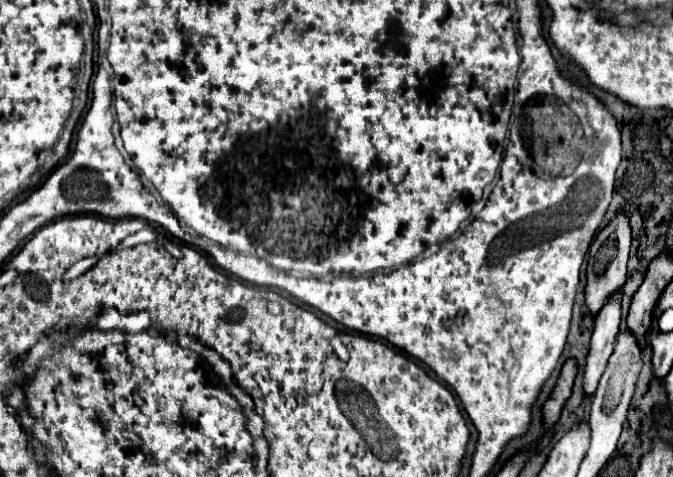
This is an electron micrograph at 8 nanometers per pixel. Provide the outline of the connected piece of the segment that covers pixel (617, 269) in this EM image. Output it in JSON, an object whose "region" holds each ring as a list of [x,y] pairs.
{"region":[[[618,210],[616,216],[600,230],[600,234],[596,236],[596,240],[590,246],[586,306],[594,316],[604,306],[604,300],[608,300],[608,296],[626,282],[626,262],[628,262],[628,252],[630,252],[630,240],[632,240],[630,218],[624,210]]]}

